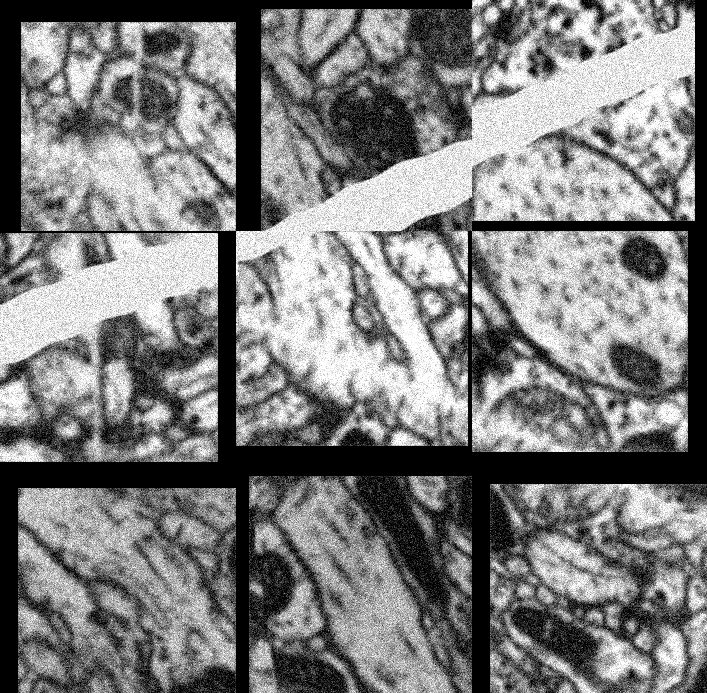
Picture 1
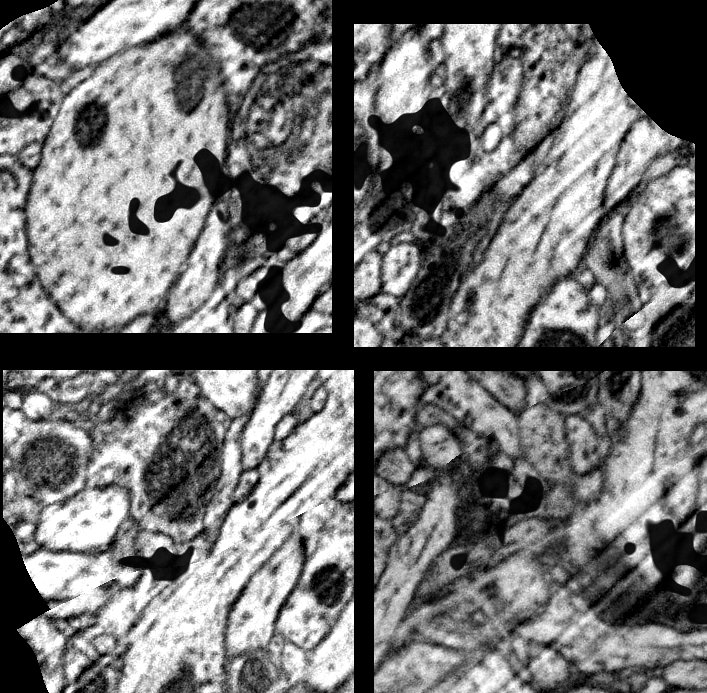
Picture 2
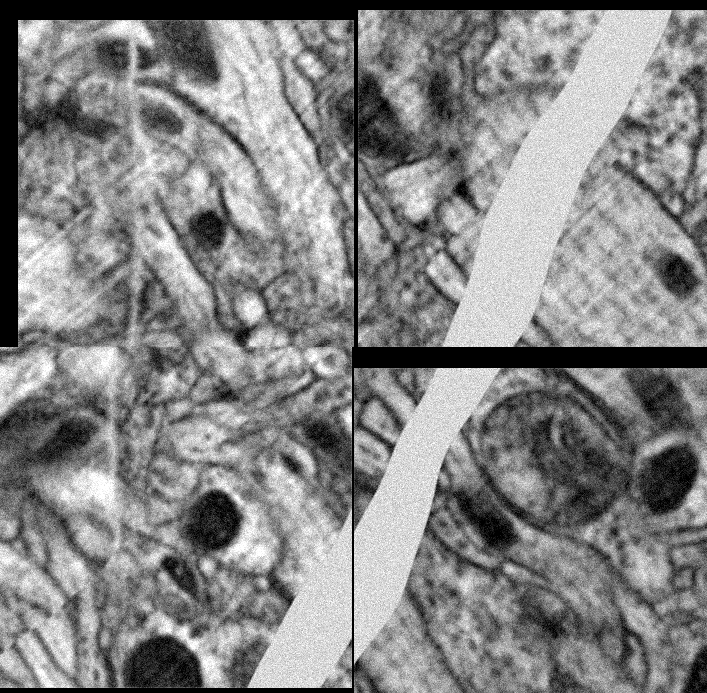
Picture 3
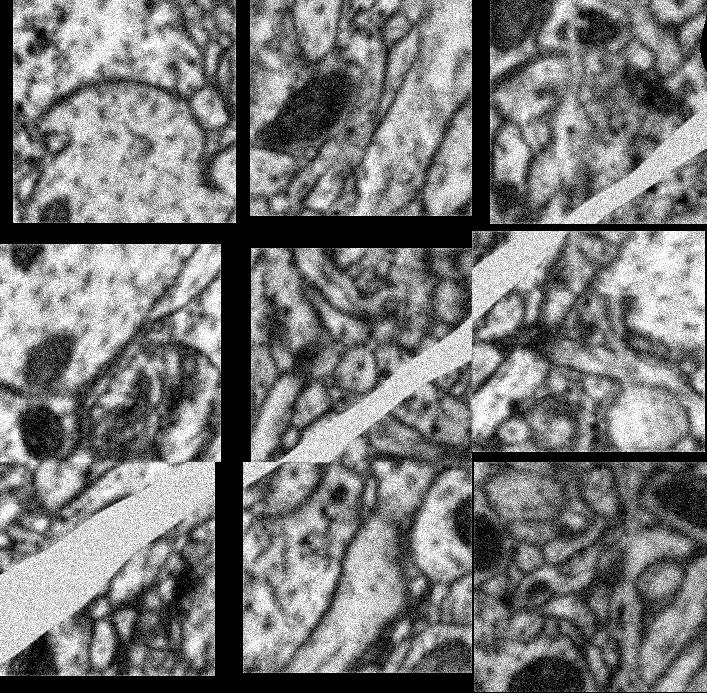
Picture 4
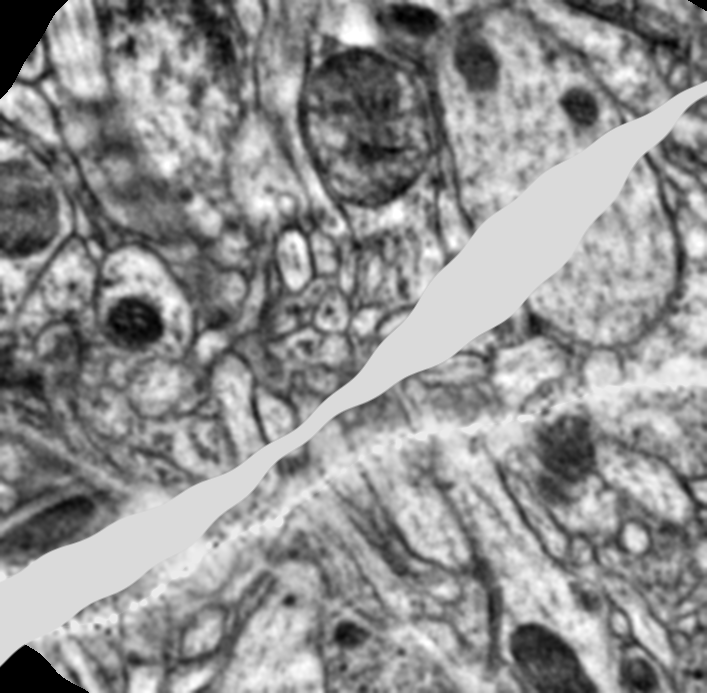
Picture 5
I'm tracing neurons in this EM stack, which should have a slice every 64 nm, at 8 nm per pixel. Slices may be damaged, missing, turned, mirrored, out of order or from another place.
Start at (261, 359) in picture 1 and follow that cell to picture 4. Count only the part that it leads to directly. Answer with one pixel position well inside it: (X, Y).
(472, 366)

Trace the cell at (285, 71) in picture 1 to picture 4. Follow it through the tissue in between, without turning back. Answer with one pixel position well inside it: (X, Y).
(400, 56)

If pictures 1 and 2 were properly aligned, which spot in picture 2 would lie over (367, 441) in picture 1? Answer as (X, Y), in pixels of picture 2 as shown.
(409, 307)

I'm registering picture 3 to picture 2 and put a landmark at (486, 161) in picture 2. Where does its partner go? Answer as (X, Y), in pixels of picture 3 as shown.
(473, 613)

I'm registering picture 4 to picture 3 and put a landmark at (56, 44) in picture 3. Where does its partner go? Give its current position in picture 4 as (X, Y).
(647, 22)

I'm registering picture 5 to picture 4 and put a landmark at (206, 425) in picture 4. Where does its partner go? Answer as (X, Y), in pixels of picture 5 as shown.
(333, 171)

